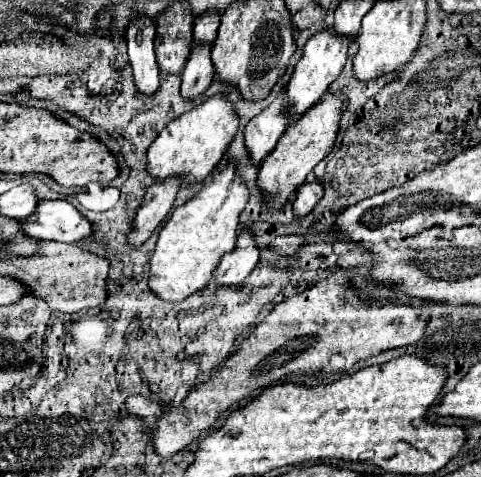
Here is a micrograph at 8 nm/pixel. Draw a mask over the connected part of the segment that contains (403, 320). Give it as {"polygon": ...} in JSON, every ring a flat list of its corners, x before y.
{"polygon":[[339,270,335,274,331,274,329,278,317,282,315,286,311,286,309,290,289,296,283,302,279,302,257,326,255,330,249,334,249,338,245,338,237,352,231,354,227,358,227,362,205,382,197,384,183,400,179,406,175,408,161,408,161,402,153,400,153,398,145,398,145,396,131,396,125,400,125,410,131,416,137,416,139,420,143,420,143,432,151,436,153,448,161,458,171,458,173,454,181,452,187,444,191,444,193,440,197,440,201,434,205,434,213,422,231,406,235,406,239,400,251,396,251,392,261,390,263,386,271,386,277,384,279,380,295,374,295,376,313,376,313,374,325,374,331,358,339,356,339,372,349,370,355,362,377,356,379,352,391,350,391,348,399,348,399,346,409,346,415,344,417,340,421,340,423,332,425,332,425,316,423,316,423,308,421,306,411,306,411,304,399,304,399,302,363,302,359,298,355,298,353,288,347,284,349,282,349,272,347,270]]}

